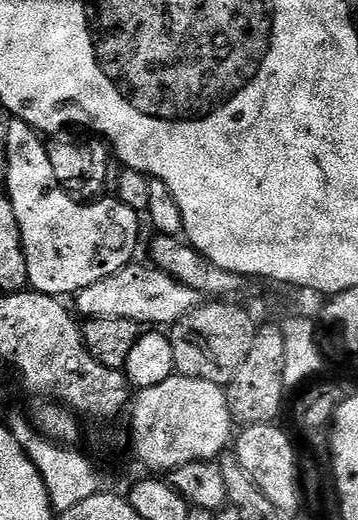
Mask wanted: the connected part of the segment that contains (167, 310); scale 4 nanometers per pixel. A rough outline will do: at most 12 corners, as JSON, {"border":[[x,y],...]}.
{"border":[[158,267],[121,268],[80,290],[77,315],[173,326],[196,290]]}

